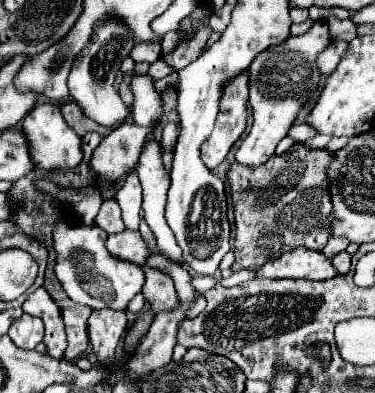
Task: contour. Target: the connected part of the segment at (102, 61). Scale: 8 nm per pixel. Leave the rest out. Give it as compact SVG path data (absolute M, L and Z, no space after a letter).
M106 20L106 24L98 24L98 28L94 28L94 38L90 38L90 44L74 58L74 64L70 68L70 96L86 112L86 116L102 126L112 126L114 122L128 116L128 108L114 88L114 78L120 70L120 62L128 58L132 48L134 42L130 40L130 32L126 32L126 24L118 24L118 20Z

